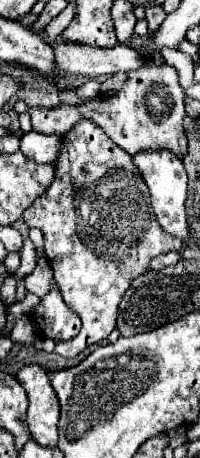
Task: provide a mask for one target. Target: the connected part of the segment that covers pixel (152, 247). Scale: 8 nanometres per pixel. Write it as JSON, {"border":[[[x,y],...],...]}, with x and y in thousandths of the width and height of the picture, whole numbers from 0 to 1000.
{"border":[[[435,260],[315,295],[315,334],[275,352],[275,395],[110,476],[145,496],[215,504],[225,557],[315,657],[415,701],[375,740],[285,749],[275,771],[305,779],[385,779],[415,762],[535,740],[575,718],[585,670],[655,614],[745,587],[765,561],[895,548],[915,535],[785,487],[745,448],[745,413],[655,338]]]}

